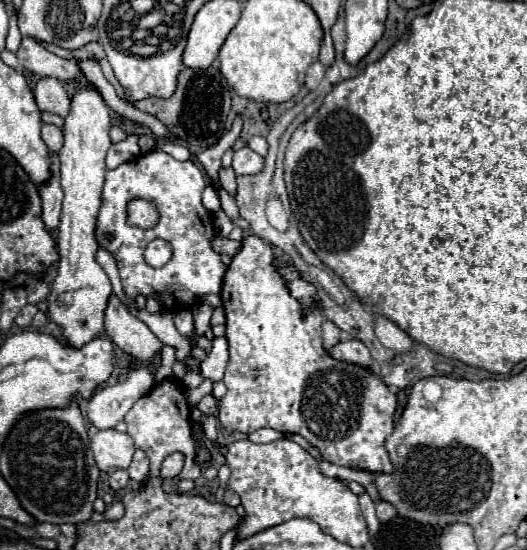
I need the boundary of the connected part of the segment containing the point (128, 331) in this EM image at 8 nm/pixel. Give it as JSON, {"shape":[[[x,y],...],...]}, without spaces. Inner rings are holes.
{"shape":[[[114,294],[108,300],[104,328],[108,338],[138,364],[152,364],[164,348],[164,344],[150,332],[150,328],[132,316]]]}

